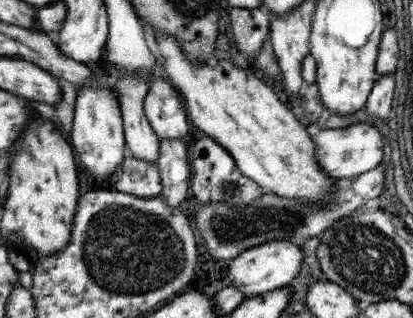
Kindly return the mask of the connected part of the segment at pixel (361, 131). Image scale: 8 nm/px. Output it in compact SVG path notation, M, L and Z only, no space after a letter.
M358 122L345 128L319 129L314 133L317 162L331 179L357 177L373 170L383 160L383 137L379 130L369 123Z

